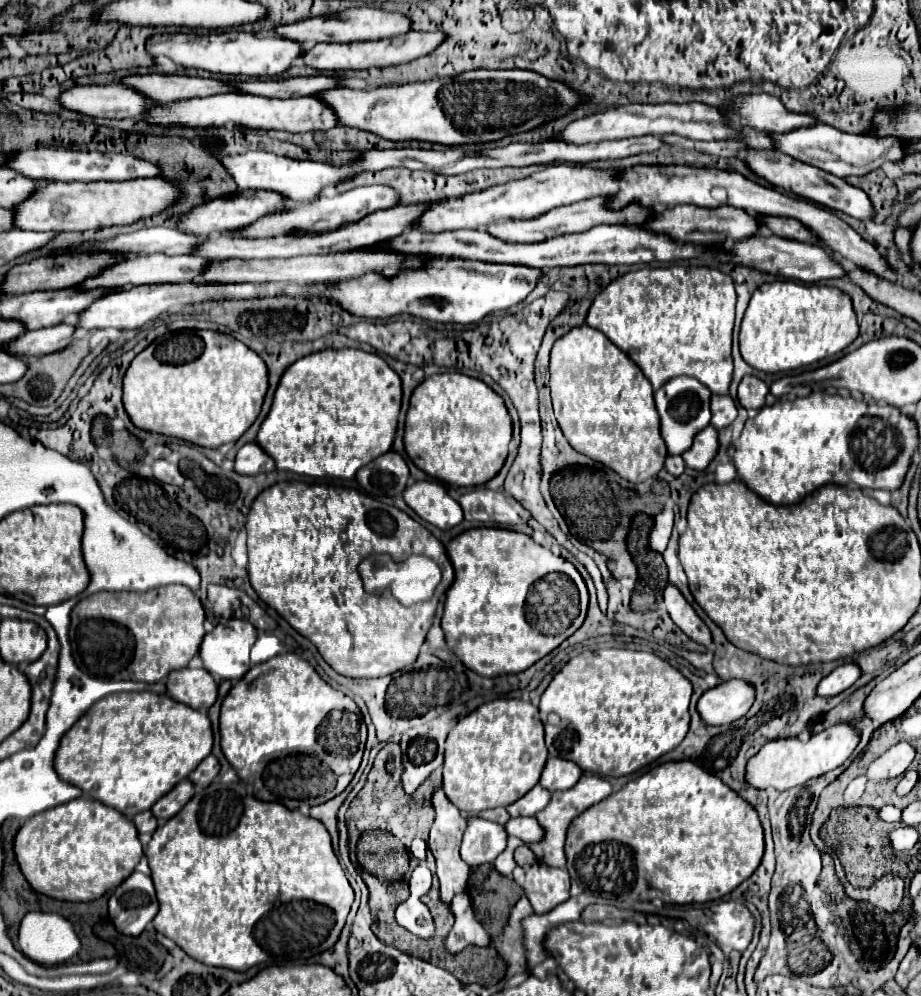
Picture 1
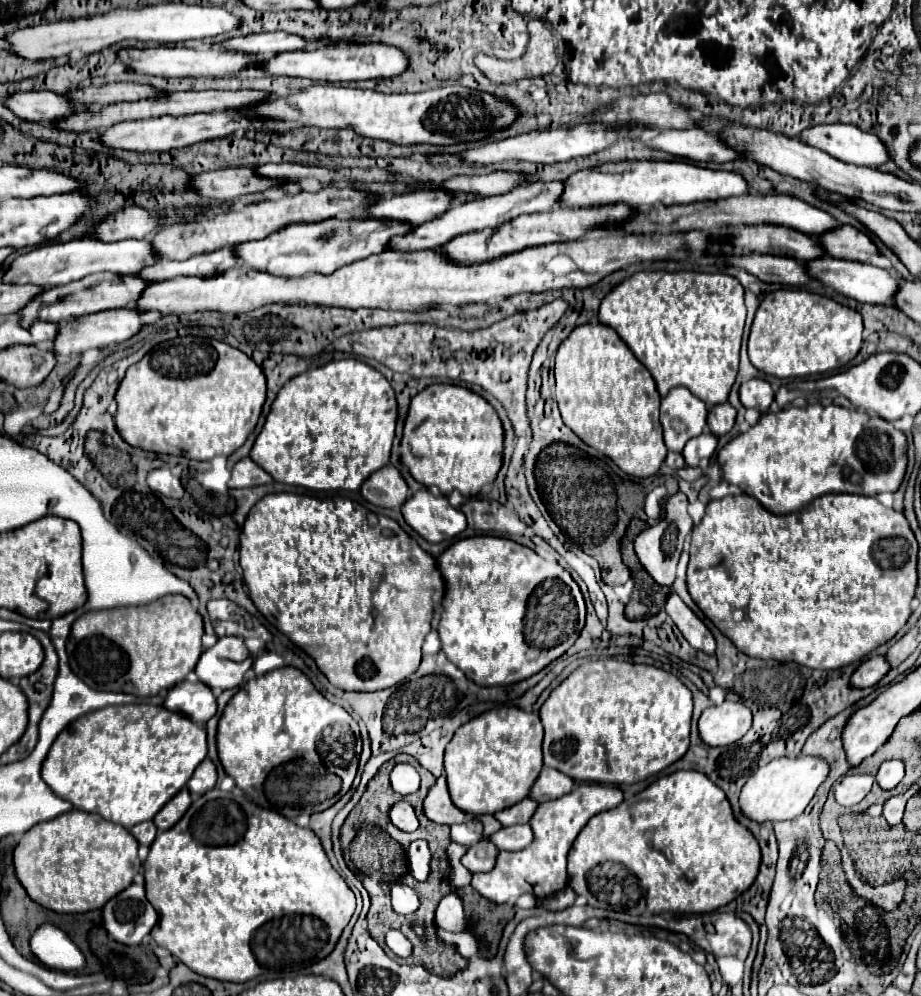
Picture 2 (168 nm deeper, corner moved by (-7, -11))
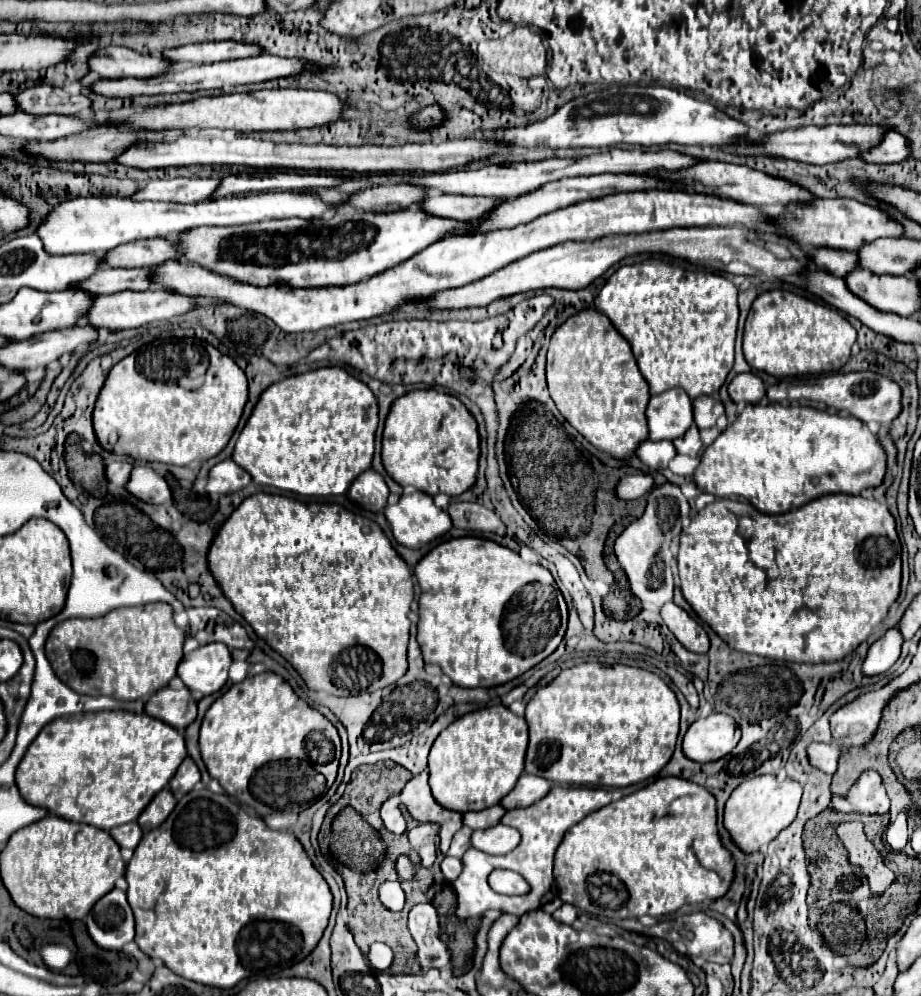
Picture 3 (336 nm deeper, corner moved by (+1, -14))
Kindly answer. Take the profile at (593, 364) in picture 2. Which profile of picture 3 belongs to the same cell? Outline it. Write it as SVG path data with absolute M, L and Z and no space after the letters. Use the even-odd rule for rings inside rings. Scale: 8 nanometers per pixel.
M587 309L581 311L581 315L573 315L571 319L567 319L567 323L557 327L547 351L547 385L559 413L599 451L609 453L619 461L627 461L649 437L649 425L645 415L645 409L651 399L649 385L639 373L629 343L611 325L611 321L603 317L603 313Z

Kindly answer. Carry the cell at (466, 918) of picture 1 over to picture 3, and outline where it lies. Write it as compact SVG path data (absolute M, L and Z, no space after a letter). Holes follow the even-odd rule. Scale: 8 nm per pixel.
M431 903L415 905L409 911L409 931L419 947L419 963L423 971L431 967L449 967L451 965L451 951L447 943L441 941L441 927L439 915Z

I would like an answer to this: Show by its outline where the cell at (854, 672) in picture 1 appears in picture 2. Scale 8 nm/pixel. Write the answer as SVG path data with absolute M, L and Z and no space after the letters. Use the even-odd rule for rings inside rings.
M871 656L869 660L865 660L865 662L855 670L855 674L851 676L851 686L853 686L853 688L875 686L889 670L891 670L891 664L889 664L887 656Z

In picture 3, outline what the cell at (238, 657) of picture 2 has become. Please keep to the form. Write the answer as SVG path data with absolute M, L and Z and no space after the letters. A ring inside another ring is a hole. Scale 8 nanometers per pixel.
M207 643L191 653L185 653L177 675L191 691L211 695L227 683L231 663L231 649L225 643Z

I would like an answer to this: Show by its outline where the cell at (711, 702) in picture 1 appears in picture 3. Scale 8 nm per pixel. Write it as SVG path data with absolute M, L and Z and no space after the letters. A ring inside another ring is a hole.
M713 713L697 719L685 733L683 753L699 763L715 761L727 755L739 743L739 725L725 713Z

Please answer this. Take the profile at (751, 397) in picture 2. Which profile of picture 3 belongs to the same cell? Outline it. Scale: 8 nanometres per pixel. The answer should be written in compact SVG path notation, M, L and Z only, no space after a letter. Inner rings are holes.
M741 373L729 383L729 397L733 403L747 403L757 405L765 397L763 381L753 373Z

